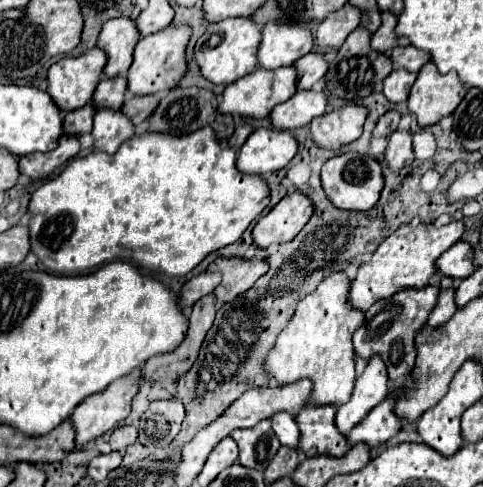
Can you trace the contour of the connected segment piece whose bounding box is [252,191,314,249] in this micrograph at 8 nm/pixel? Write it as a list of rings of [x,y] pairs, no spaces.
[[[298,191],[284,195],[282,201],[252,229],[254,243],[260,249],[266,249],[272,243],[292,241],[298,231],[308,223],[312,213],[314,203],[308,195],[302,195]]]

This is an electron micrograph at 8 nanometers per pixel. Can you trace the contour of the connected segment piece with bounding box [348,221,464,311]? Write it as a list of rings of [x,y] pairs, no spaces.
[[[452,221],[444,227],[434,227],[424,225],[424,223],[410,223],[398,227],[388,239],[384,239],[378,247],[378,251],[372,255],[372,259],[364,265],[358,267],[356,279],[350,283],[348,291],[348,305],[360,311],[368,311],[376,301],[388,299],[400,289],[410,289],[410,287],[426,287],[430,277],[436,273],[436,259],[448,251],[464,233],[464,223],[462,221]]]

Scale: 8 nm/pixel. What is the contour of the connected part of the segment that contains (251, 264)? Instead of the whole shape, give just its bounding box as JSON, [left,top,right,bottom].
[208,257,268,301]

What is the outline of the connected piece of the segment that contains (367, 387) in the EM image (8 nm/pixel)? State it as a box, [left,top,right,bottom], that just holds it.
[336,355,388,435]

